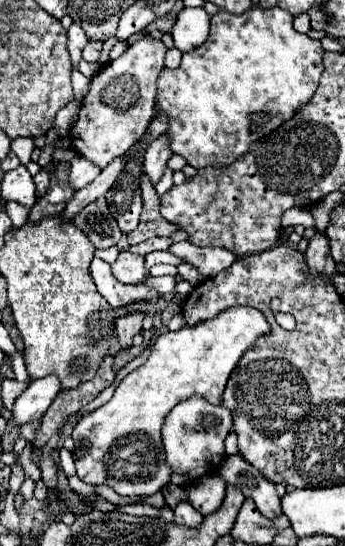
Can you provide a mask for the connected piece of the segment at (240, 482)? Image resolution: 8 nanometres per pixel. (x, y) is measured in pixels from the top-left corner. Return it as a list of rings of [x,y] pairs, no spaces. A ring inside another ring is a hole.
[[[228,455],[220,463],[220,475],[228,485],[234,485],[244,493],[246,499],[252,499],[258,511],[266,517],[278,517],[280,511],[280,497],[276,493],[276,483],[268,481],[260,471],[248,463],[242,455]]]

